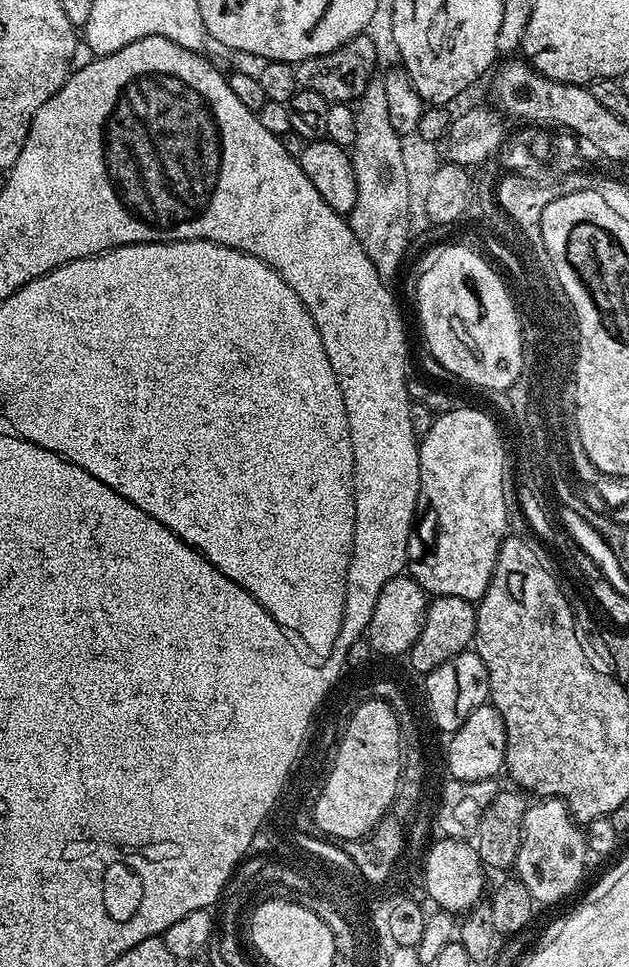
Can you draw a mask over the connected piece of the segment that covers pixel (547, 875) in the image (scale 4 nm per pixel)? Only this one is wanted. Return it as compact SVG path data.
M540 798L529 803L522 822L514 876L530 890L537 905L556 904L566 899L583 882L587 860L590 853L585 829L572 817L563 800Z

